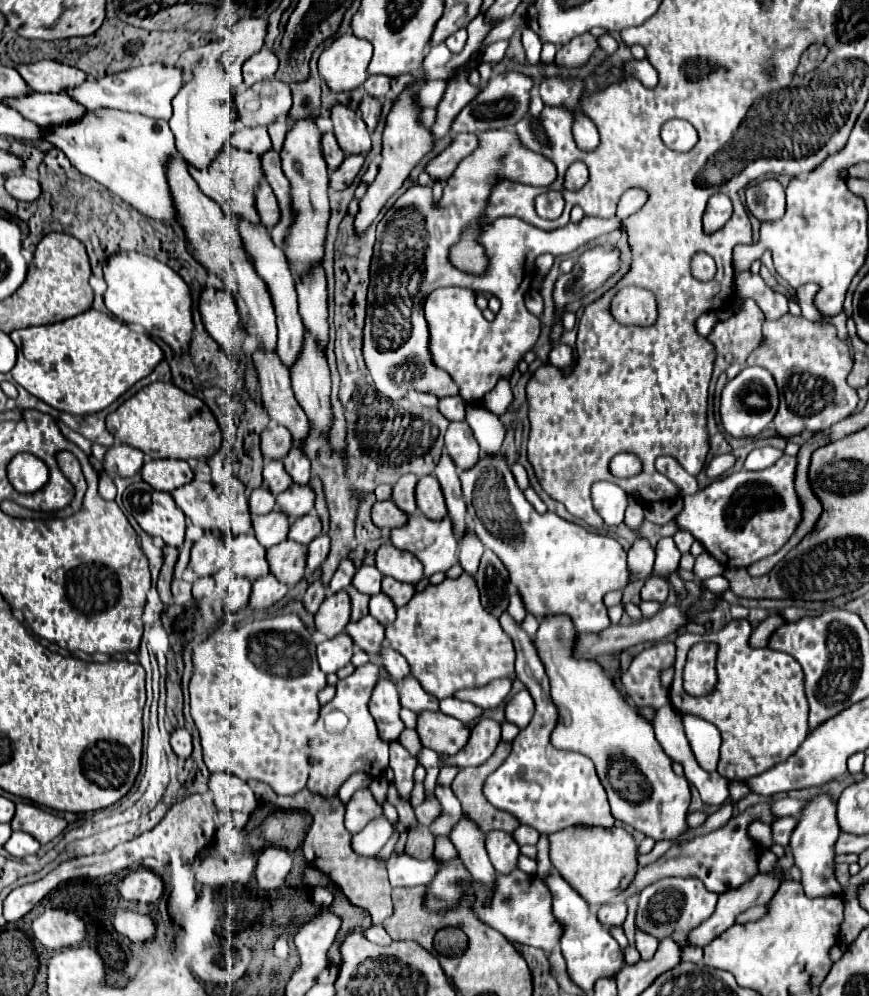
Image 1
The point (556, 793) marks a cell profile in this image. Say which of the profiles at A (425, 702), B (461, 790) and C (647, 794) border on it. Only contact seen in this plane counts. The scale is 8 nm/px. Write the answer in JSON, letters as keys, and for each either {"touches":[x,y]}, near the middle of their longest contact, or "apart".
{"A":"apart","B":{"touches":[486,796]},"C":{"touches":[555,727]}}

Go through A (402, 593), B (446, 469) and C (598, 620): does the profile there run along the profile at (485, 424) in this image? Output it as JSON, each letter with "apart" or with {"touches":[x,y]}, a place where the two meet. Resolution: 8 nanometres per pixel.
{"A":"apart","B":"apart","C":{"touches":[489,454]}}

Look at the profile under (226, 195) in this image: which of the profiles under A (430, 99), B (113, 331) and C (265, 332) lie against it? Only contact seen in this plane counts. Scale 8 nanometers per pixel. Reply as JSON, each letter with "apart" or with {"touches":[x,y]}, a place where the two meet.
{"A":"apart","B":"apart","C":{"touches":[201,191]}}

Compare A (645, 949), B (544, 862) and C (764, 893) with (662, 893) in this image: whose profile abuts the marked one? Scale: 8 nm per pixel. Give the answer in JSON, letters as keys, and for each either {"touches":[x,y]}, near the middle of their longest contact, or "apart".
{"A":{"touches":[648,934]},"B":"apart","C":{"touches":[708,918]}}

